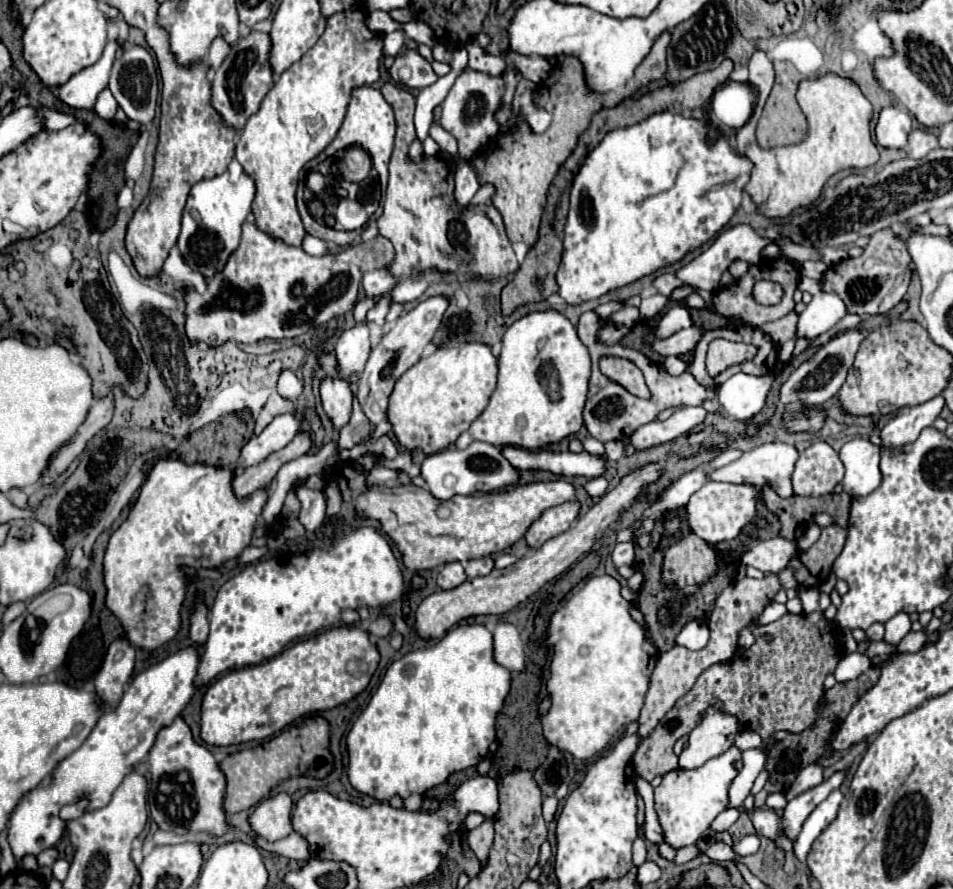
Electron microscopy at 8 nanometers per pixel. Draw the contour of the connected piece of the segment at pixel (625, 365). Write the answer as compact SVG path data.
M602 357L600 369L602 369L602 373L606 373L606 377L610 377L612 381L618 381L622 387L626 387L632 395L650 399L650 391L644 383L640 369L636 365L630 365L630 361L622 361L616 357Z

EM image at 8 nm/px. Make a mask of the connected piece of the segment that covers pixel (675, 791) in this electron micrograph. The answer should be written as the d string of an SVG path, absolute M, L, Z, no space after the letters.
M732 745L726 753L706 761L700 769L694 771L676 769L662 777L662 785L654 791L654 801L666 843L670 843L674 849L680 849L696 843L704 835L712 819L728 807L728 789L734 777L738 775L736 763L740 759L742 751L736 745Z

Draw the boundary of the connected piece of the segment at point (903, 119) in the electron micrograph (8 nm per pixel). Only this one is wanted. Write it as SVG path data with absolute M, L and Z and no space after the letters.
M898 107L882 109L878 125L876 125L878 145L904 149L910 129L912 129L912 117L906 111Z

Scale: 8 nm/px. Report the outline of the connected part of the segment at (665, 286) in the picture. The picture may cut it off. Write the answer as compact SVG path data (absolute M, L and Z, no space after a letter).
M658 275L654 281L652 281L652 287L656 287L658 289L658 293L662 293L662 295L670 295L672 293L672 289L676 289L676 287L680 287L682 285L682 281L678 279L678 277L674 277L674 275Z

